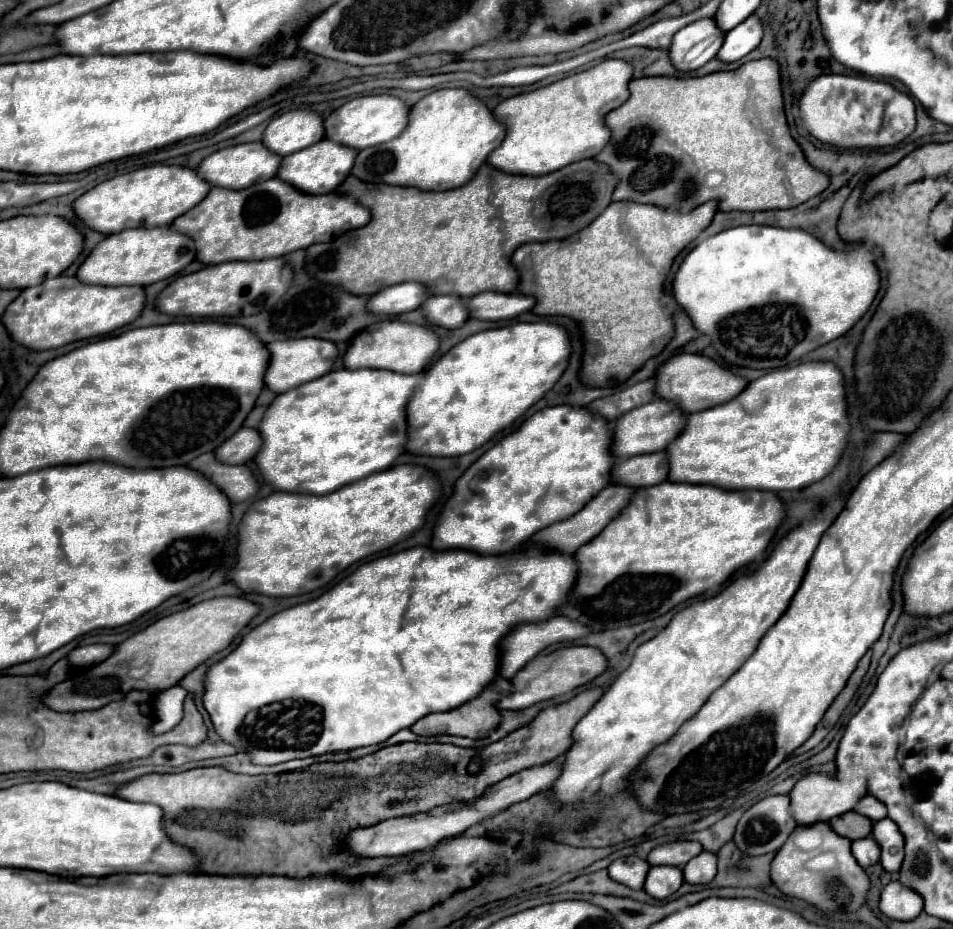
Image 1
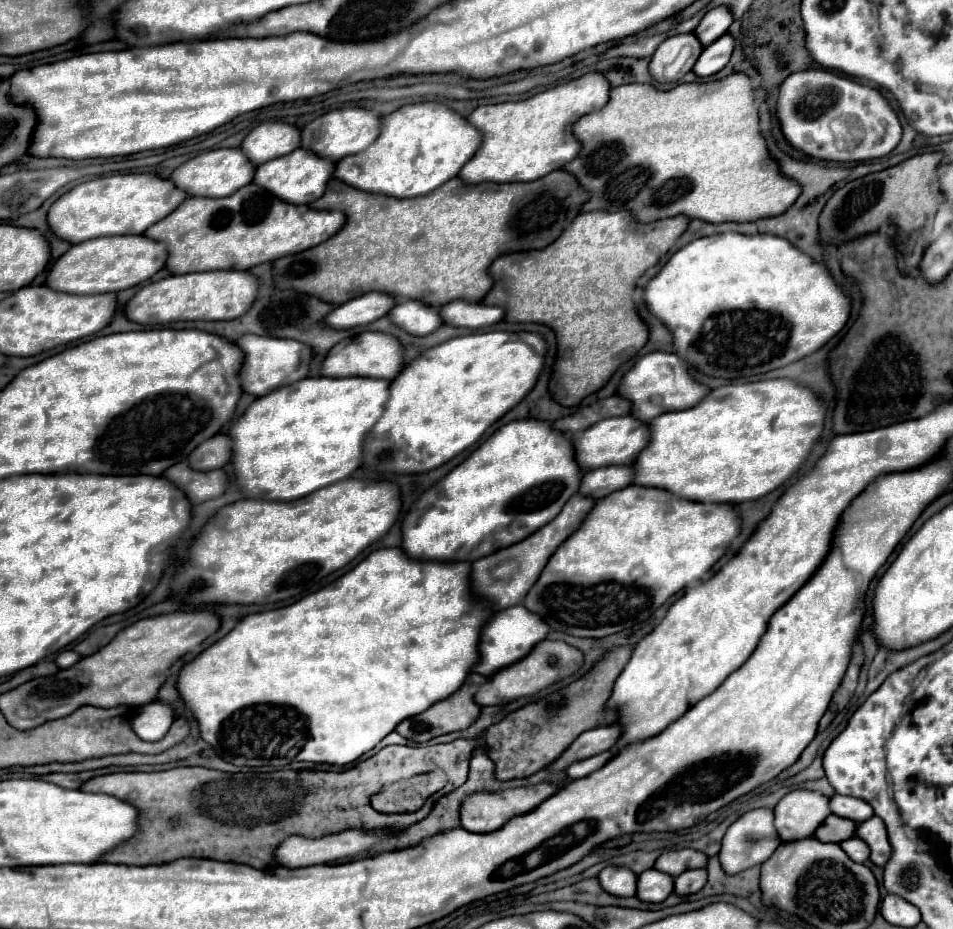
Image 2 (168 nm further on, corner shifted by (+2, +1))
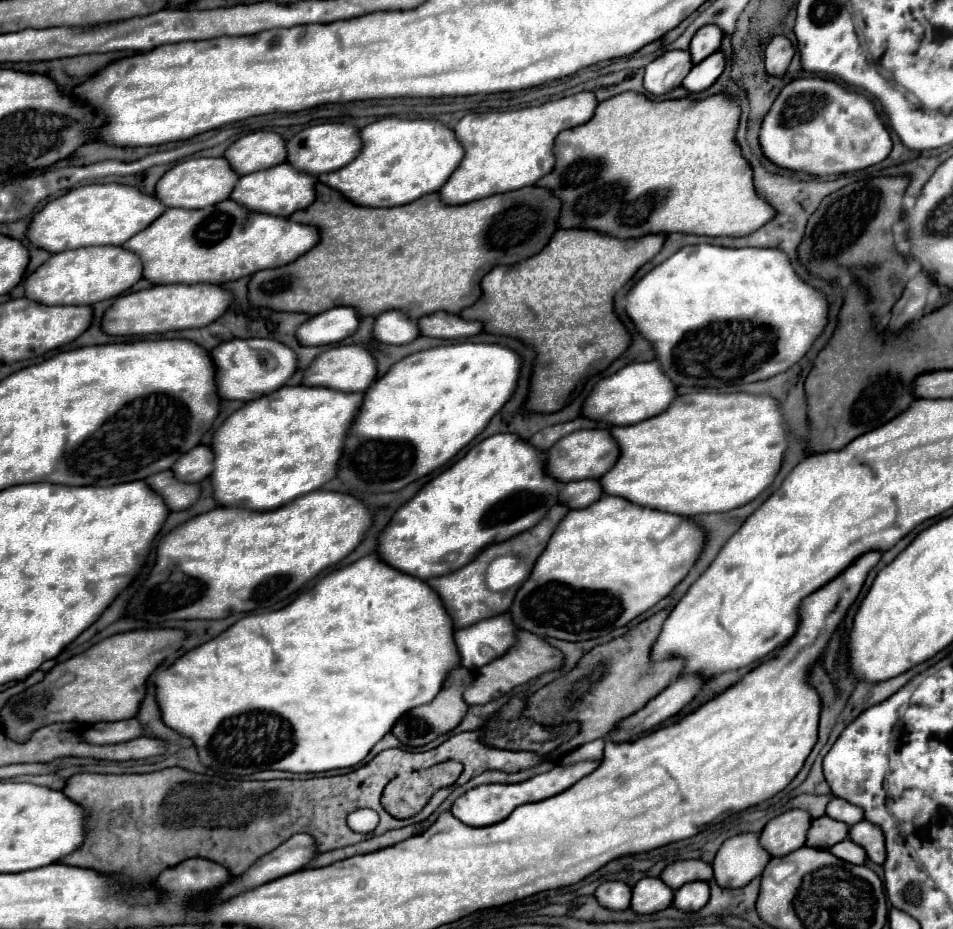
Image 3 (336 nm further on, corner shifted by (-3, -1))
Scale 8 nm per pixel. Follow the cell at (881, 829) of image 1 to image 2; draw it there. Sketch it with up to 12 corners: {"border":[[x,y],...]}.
{"border":[[881,818],[857,824],[855,836],[871,848],[869,860],[887,864],[891,854]]}

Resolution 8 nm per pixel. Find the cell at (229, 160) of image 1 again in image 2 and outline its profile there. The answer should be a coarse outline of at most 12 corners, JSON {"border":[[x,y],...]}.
{"border":[[239,148],[203,152],[173,170],[189,196],[227,196],[251,184]]}

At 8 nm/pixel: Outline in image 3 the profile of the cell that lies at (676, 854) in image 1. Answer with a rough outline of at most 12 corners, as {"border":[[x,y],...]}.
{"border":[[704,860],[668,864],[660,878],[672,888],[694,880],[712,880]]}

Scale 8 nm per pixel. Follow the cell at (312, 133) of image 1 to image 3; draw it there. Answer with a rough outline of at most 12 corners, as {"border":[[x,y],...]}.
{"border":[[250,132],[224,154],[238,174],[286,162],[276,132]]}

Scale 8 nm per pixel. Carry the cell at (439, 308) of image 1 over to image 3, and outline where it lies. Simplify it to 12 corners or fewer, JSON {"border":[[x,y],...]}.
{"border":[[404,312],[376,318],[374,336],[386,344],[408,344],[420,328]]}

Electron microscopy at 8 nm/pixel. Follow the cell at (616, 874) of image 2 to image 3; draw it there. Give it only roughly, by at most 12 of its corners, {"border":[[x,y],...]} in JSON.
{"border":[[602,882],[594,896],[612,910],[630,906],[624,882]]}

